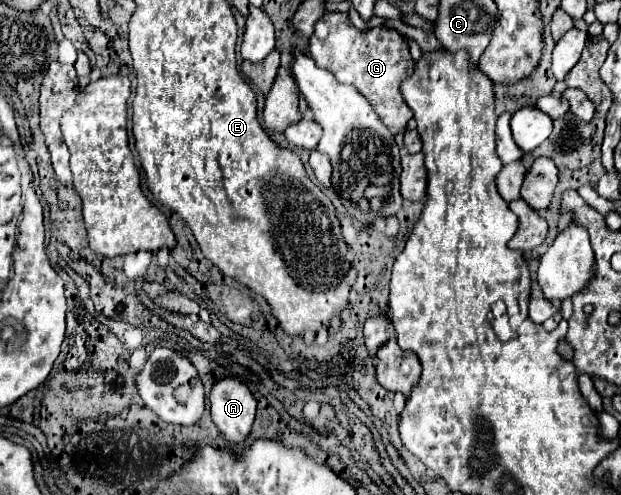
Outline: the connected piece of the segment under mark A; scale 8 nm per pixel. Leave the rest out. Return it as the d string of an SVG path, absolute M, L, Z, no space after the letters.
M234 378L218 380L210 392L210 404L212 422L224 436L226 446L244 444L250 436L256 412L256 400L250 390Z

